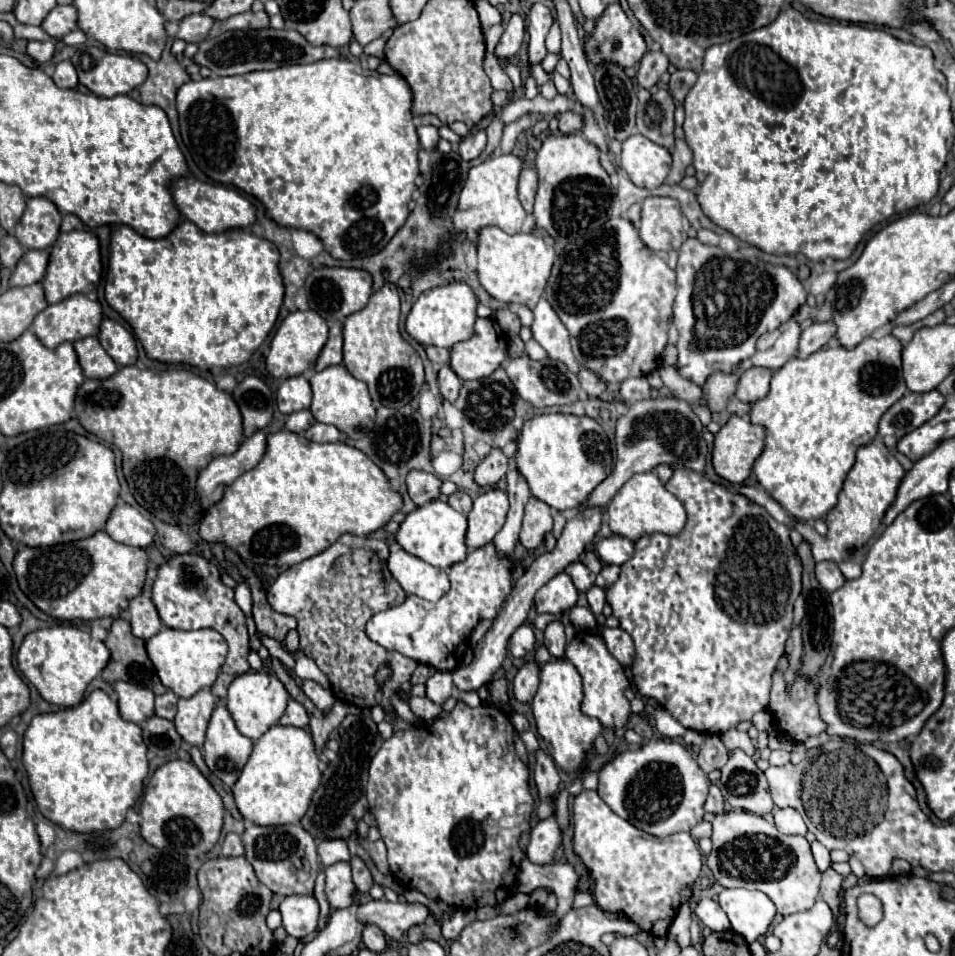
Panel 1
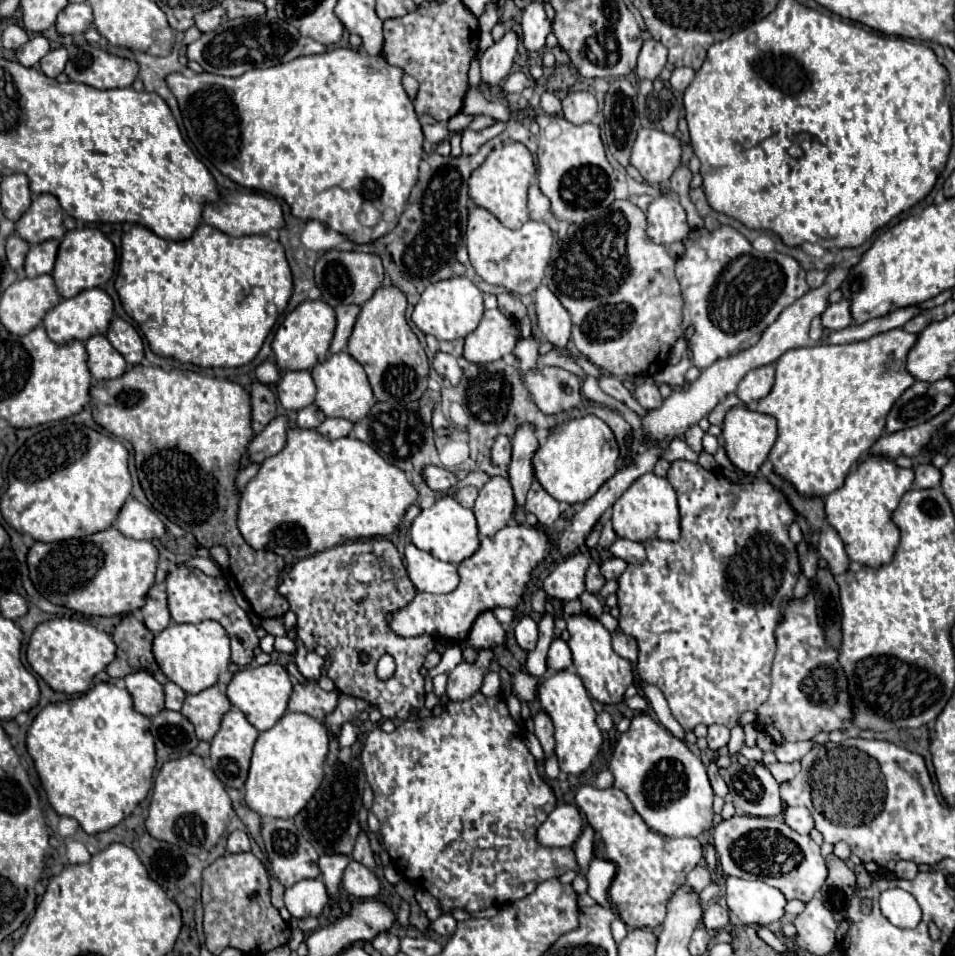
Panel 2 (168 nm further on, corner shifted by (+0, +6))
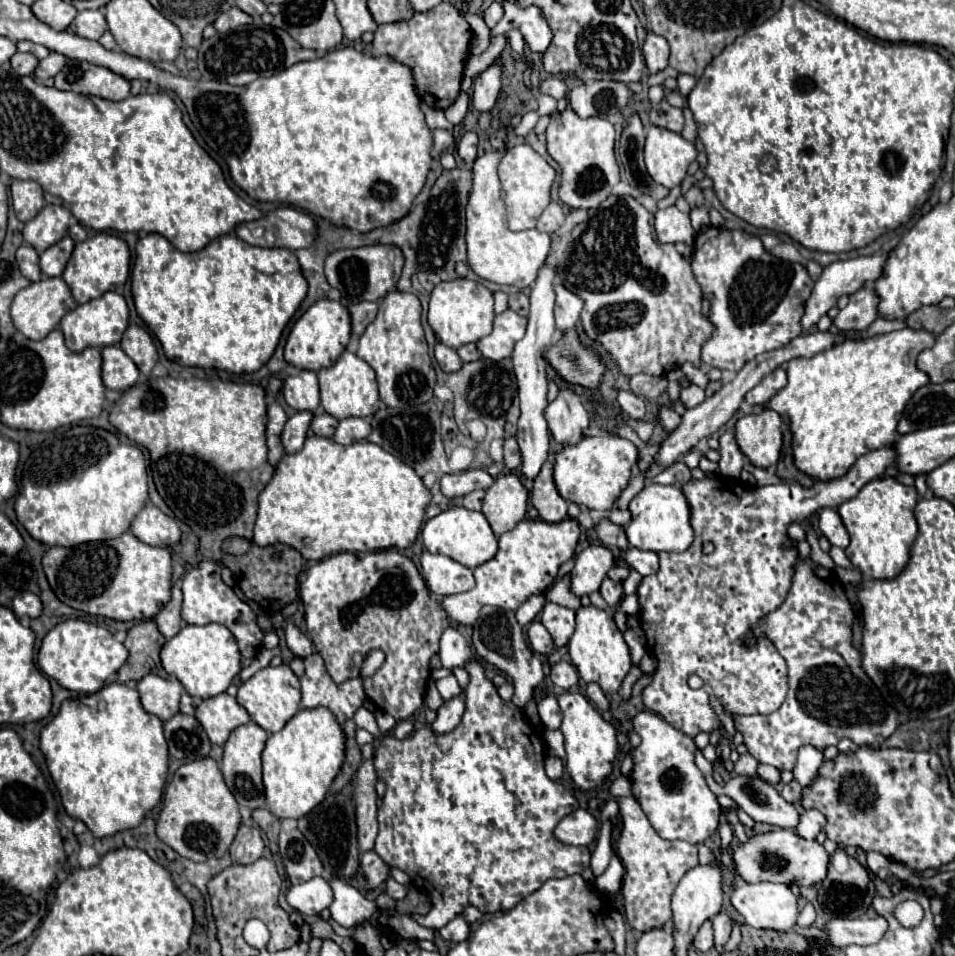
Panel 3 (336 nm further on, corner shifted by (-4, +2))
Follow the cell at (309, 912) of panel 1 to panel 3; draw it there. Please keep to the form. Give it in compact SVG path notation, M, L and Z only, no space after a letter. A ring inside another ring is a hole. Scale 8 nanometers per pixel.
M315 876L303 884L291 886L287 894L287 902L301 914L313 916L329 908L329 904L333 902L333 890L323 876Z

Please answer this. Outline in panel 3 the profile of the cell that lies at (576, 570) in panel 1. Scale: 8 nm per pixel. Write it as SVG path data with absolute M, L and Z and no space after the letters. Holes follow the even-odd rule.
M605 578L605 580L603 580L599 592L601 592L601 596L605 598L605 602L609 604L609 608L619 606L619 602L621 602L621 598L623 598L623 586L621 586L619 582L613 582L611 578Z

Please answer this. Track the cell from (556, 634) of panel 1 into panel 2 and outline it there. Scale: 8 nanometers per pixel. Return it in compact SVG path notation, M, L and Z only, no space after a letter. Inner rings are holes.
M553 638L547 656L547 668L549 672L571 668L571 650L563 638Z

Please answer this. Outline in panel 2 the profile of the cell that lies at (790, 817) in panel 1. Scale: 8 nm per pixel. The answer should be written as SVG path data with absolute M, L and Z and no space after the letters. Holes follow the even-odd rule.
M787 806L783 812L783 820L789 828L793 828L799 834L809 834L813 828L813 818L809 814L807 808L799 808L799 806Z

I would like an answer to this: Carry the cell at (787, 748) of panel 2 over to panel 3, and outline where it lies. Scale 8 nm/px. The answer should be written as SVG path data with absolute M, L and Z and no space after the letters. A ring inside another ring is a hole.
M801 746L799 756L797 756L797 764L795 764L795 770L793 770L795 780L803 788L807 788L809 784L813 784L817 780L817 774L819 774L819 768L821 768L823 762L825 762L823 752L819 752L813 746Z

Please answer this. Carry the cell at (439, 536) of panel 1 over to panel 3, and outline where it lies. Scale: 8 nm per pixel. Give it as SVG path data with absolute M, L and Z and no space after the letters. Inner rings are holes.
M449 508L445 512L441 512L439 516L431 518L423 530L423 544L429 552L433 554L445 554L453 560L457 560L459 564L467 566L467 568L477 568L485 562L489 562L495 554L497 554L497 538L487 522L487 518L481 512L473 512L467 508Z

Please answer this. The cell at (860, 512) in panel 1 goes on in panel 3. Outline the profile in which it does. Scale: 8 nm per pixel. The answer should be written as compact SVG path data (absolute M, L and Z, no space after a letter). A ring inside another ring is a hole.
M885 478L871 480L855 498L839 506L839 514L851 536L845 554L865 578L891 580L903 572L909 562L911 546L917 538L917 520L913 514L917 500L919 496L913 486L903 486L893 478Z

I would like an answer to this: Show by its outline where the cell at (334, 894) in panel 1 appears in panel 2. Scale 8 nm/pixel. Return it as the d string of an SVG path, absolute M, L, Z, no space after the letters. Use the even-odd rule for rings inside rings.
M351 860L345 868L341 888L353 898L373 898L379 894L379 882L375 874L365 866L359 866L359 862L355 860Z

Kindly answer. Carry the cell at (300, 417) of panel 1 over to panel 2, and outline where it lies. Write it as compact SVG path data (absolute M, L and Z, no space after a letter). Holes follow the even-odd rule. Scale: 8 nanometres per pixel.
M309 404L309 406L305 406L305 408L301 408L301 410L297 412L295 424L297 424L299 428L317 428L319 422L323 422L323 420L325 420L323 412L321 412L315 404Z

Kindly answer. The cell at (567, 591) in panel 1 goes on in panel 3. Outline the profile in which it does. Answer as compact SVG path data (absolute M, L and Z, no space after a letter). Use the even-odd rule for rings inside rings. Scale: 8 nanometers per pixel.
M593 544L587 546L575 560L575 568L571 570L571 590L577 596L591 594L599 590L603 578L615 564L615 554L603 546L603 544Z

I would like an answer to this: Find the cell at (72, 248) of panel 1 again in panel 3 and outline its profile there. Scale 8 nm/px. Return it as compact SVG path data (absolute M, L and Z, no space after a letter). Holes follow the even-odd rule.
M97 234L75 246L73 256L67 262L67 268L63 272L63 280L69 284L73 298L79 304L85 304L113 288L123 286L129 278L129 264L131 264L131 252L123 238L113 234Z

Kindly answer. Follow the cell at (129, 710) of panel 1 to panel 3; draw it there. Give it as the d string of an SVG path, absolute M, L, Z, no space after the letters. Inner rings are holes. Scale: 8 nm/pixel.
M149 674L137 684L141 694L141 704L149 714L159 716L163 722L179 712L179 698L183 694L183 684L175 678L165 680L161 676Z

